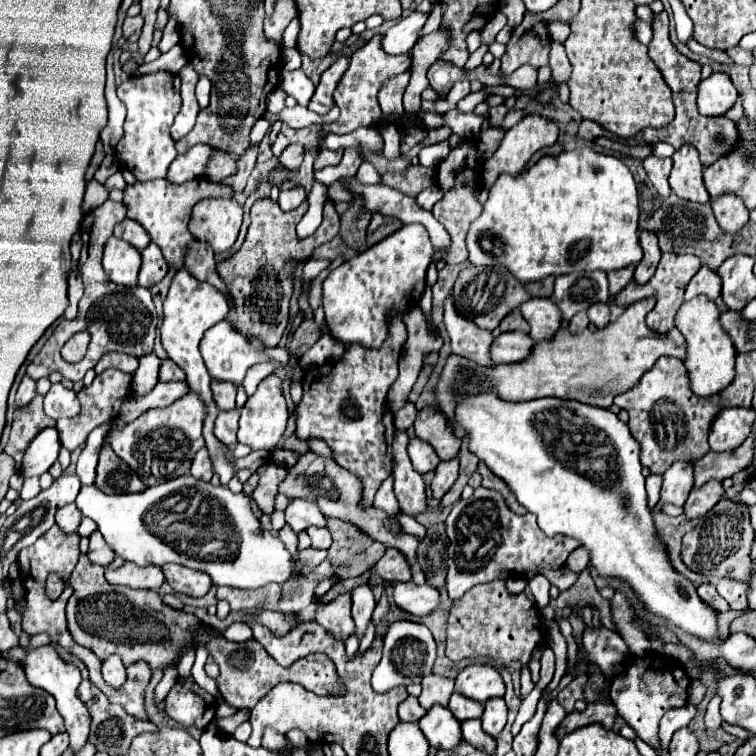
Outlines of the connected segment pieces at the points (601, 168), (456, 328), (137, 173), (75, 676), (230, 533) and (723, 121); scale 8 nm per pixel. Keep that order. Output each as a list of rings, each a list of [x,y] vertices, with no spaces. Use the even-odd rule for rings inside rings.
[[[590,147],[564,151],[556,157],[544,155],[534,167],[516,177],[498,177],[488,189],[488,201],[480,217],[468,229],[466,247],[472,265],[504,265],[522,283],[540,281],[548,275],[596,269],[614,271],[636,265],[642,259],[642,249],[638,243],[638,191],[632,175],[620,159],[596,153]]]
[[[452,295],[446,299],[444,325],[452,341],[452,353],[466,357],[470,361],[476,361],[480,367],[494,365],[490,359],[490,345],[494,341],[492,333],[478,329],[472,321],[468,321],[466,317],[460,317],[460,313],[454,309]]]
[[[158,71],[142,77],[130,77],[118,87],[118,99],[126,105],[128,115],[124,123],[124,137],[116,145],[116,157],[138,181],[164,179],[170,163],[174,161],[176,147],[170,137],[170,127],[180,111],[180,77],[174,73]]]
[[[46,645],[46,647],[36,647],[36,649],[28,651],[28,655],[24,659],[24,671],[26,671],[30,685],[42,687],[56,699],[56,707],[64,719],[66,733],[70,735],[70,747],[78,753],[82,749],[82,745],[88,741],[88,731],[90,731],[90,713],[84,707],[84,703],[78,699],[78,693],[76,693],[76,689],[82,681],[80,669],[74,663],[62,661],[58,651],[54,649],[54,645]]]
[[[192,475],[164,481],[134,495],[106,495],[94,485],[82,485],[76,507],[82,517],[96,521],[98,531],[116,555],[140,567],[178,563],[208,573],[214,585],[238,589],[258,589],[268,583],[282,585],[292,575],[302,575],[304,569],[302,561],[290,555],[276,535],[262,529],[248,495],[196,481]]]
[[[662,11],[658,15],[654,15],[652,21],[652,41],[648,45],[648,55],[650,59],[656,63],[656,67],[660,69],[660,73],[664,75],[668,87],[674,93],[674,103],[676,103],[676,117],[672,123],[668,123],[662,129],[644,129],[638,135],[632,137],[632,145],[637,143],[670,143],[674,149],[680,149],[684,143],[690,143],[698,149],[700,153],[700,161],[702,165],[710,165],[714,163],[718,157],[722,157],[724,153],[728,153],[736,143],[738,137],[738,129],[734,125],[734,121],[726,119],[726,117],[704,117],[698,113],[696,109],[696,95],[698,95],[698,83],[700,83],[700,65],[690,61],[688,57],[684,57],[682,53],[676,51],[676,47],[670,43],[668,37],[668,13]]]

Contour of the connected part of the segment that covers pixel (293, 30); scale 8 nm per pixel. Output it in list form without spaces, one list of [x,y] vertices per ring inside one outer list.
[[[294,18],[286,29],[284,29],[284,33],[282,33],[282,45],[284,45],[284,49],[296,47],[296,37],[298,37],[298,31],[300,31],[300,23],[298,18]]]

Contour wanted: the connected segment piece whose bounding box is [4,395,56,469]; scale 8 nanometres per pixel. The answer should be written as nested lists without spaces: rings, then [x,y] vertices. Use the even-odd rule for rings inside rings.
[[[36,395],[34,401],[30,401],[26,407],[18,407],[14,411],[14,423],[10,433],[10,443],[6,445],[4,453],[8,453],[16,461],[16,469],[22,465],[24,451],[28,449],[30,441],[46,427],[54,427],[56,421],[46,417],[42,411],[42,395]]]

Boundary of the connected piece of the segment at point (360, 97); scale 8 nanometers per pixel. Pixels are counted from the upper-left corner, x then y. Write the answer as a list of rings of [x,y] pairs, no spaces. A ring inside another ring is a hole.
[[[380,35],[372,37],[362,49],[354,51],[352,53],[352,59],[350,59],[350,65],[346,69],[346,73],[342,75],[336,91],[334,91],[334,103],[336,107],[340,109],[340,117],[334,121],[334,123],[328,123],[320,129],[320,135],[326,137],[330,133],[336,133],[336,135],[344,135],[344,133],[350,133],[350,131],[356,131],[358,127],[372,127],[380,121],[382,117],[382,111],[380,111],[380,105],[378,105],[378,91],[382,87],[382,83],[392,77],[392,75],[398,75],[402,71],[406,71],[412,63],[412,57],[410,55],[388,55],[380,49]]]

